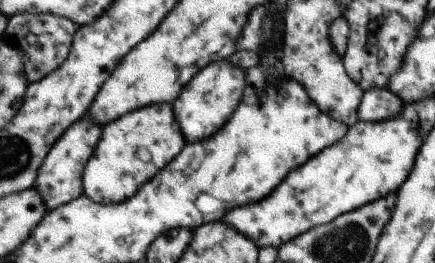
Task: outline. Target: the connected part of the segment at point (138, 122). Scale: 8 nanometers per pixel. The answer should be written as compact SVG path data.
M167 103L153 104L147 108L141 108L141 110L135 110L123 118L112 121L107 126L103 126L102 129L101 141L98 148L95 148L94 156L91 156L91 160L87 162L83 174L84 195L98 204L125 202L125 200L133 198L135 194L142 191L145 184L158 176L159 172L162 172L163 168L166 168L167 164L175 159L175 156L179 156L187 144L187 140L181 132L181 126L175 118L173 105Z

